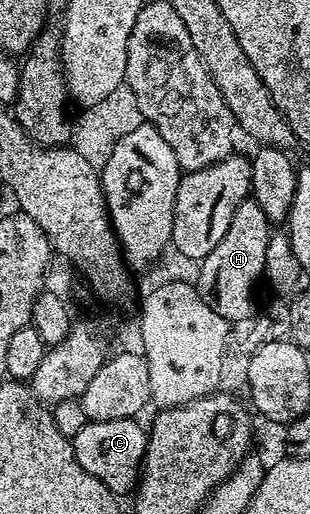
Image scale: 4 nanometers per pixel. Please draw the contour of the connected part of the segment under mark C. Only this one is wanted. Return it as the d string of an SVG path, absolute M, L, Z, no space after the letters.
M133 417L95 419L79 429L79 433L71 441L79 465L83 465L83 469L87 469L91 477L99 477L99 481L103 481L103 485L107 485L107 489L111 489L118 497L124 497L128 491L130 494L138 484L137 458L140 458L142 438L147 431L137 422Z

